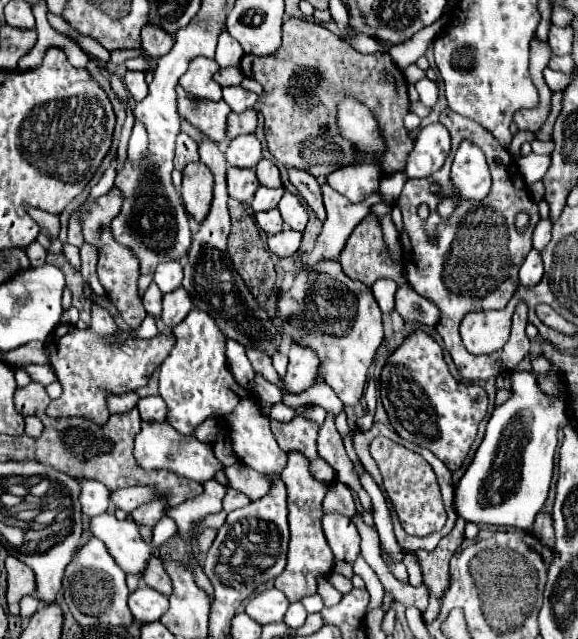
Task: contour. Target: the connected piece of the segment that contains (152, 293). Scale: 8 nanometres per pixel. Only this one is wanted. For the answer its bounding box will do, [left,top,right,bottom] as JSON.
[142,284,162,316]

